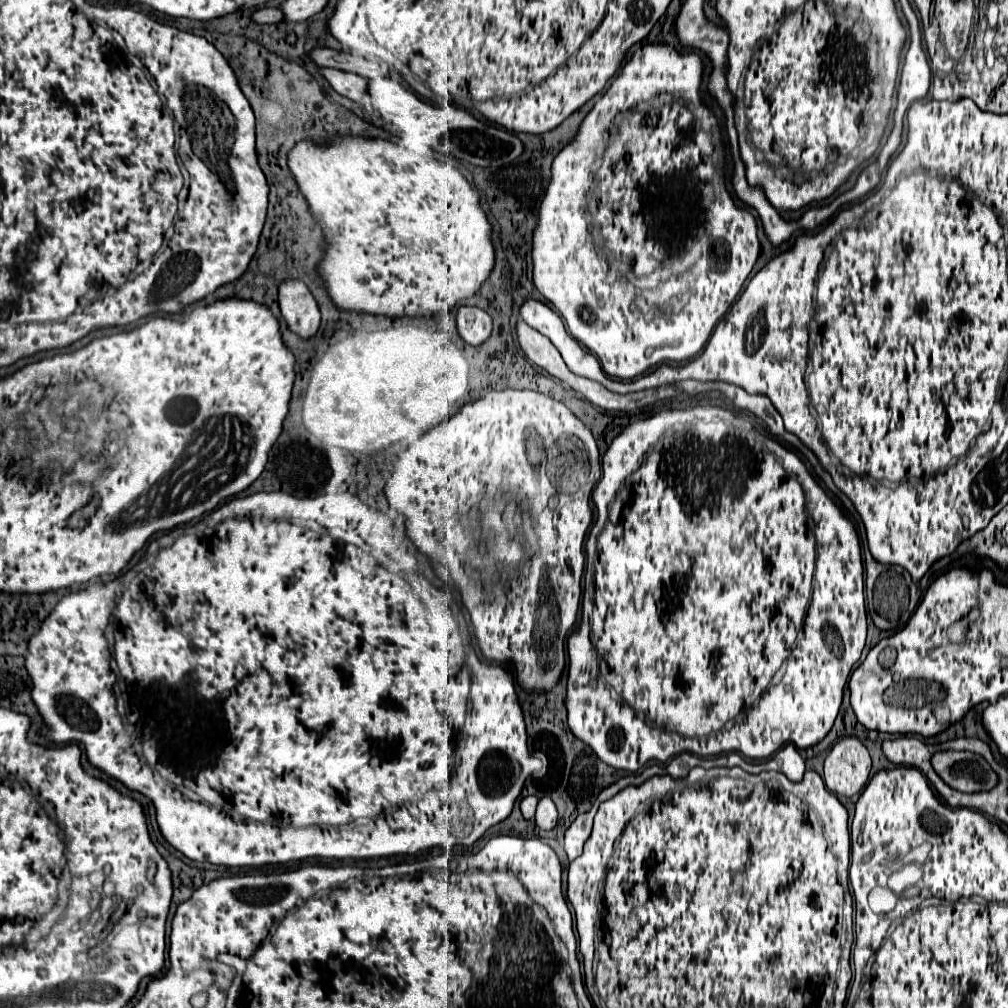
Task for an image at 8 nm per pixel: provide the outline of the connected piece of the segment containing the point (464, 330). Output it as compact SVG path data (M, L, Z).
M461 307L457 311L457 329L465 343L477 347L489 339L493 321L491 315L479 307Z

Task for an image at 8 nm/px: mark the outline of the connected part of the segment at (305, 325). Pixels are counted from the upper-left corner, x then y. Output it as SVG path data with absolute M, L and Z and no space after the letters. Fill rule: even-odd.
M289 279L279 287L279 307L287 327L301 339L315 337L319 329L319 307L303 281Z

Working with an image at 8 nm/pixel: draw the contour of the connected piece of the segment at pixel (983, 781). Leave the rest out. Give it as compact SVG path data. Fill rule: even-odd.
M941 751L931 761L939 777L961 793L991 791L999 783L999 777L989 763L971 751Z

